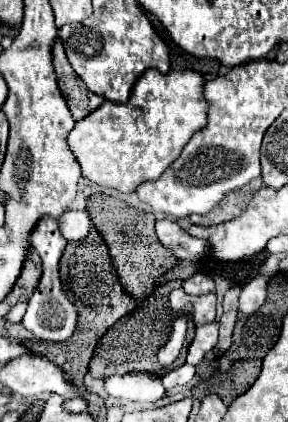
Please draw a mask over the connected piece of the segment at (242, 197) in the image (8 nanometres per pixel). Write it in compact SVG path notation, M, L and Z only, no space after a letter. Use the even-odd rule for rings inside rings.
M237 189L233 193L229 193L219 207L215 207L211 213L203 215L203 217L197 217L197 215L191 215L191 223L195 225L217 225L221 221L227 221L231 217L235 217L237 213L241 213L249 201L249 197L253 195L253 189Z

